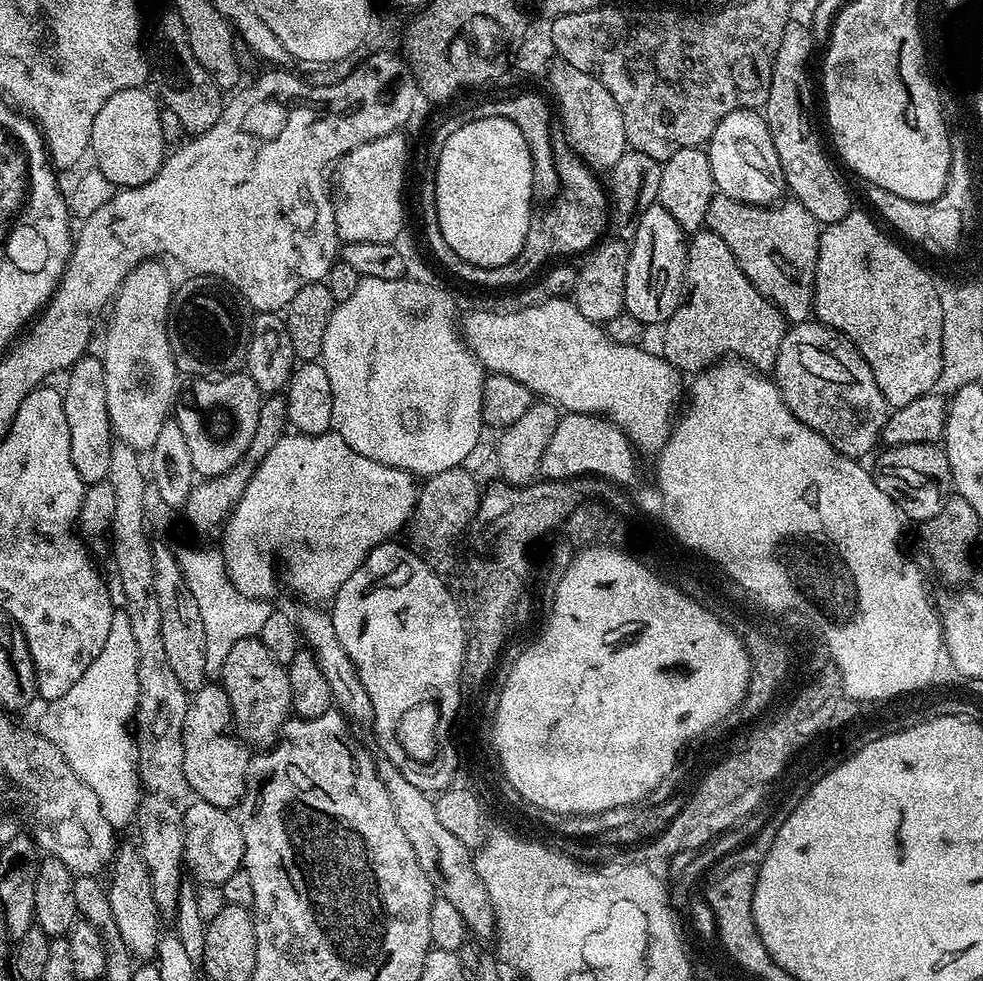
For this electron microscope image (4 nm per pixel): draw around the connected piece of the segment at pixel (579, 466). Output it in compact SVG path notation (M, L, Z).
M570 412L561 415L554 435L546 442L546 450L540 459L539 475L545 480L575 481L578 476L594 476L628 486L636 476L638 465L636 449L628 441L628 435L617 424L597 414Z

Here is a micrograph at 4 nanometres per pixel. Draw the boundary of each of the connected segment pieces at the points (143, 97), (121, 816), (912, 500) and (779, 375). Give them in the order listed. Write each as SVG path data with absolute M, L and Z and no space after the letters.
M147 87L118 90L106 98L106 106L98 110L92 127L90 156L94 167L117 189L137 188L149 184L166 159L162 138L161 101Z
M116 610L112 614L110 634L106 634L106 642L102 650L98 650L98 658L94 658L94 662L86 666L86 674L82 674L82 678L78 678L78 682L74 682L74 686L70 686L70 690L62 694L62 698L49 700L43 705L44 713L41 714L40 725L38 725L39 731L51 744L56 741L56 732L60 732L60 740L64 740L64 744L58 745L59 751L64 748L61 752L62 758L67 758L68 752L80 752L80 756L92 756L92 748L96 748L96 752L116 752L116 756L112 756L112 764L96 764L96 768L92 768L88 760L80 760L80 764L72 760L69 765L74 770L74 774L78 774L78 778L82 778L82 782L90 786L90 790L96 788L94 798L98 798L98 802L102 805L102 814L114 830L121 830L120 828L126 827L128 823L131 825L140 808L142 789L140 769L136 766L133 728L137 696L138 652L137 647L134 646L134 634L130 631L130 618L127 611Z
M907 444L897 448L885 447L883 451L872 472L878 490L891 498L907 519L909 516L913 522L919 522L934 518L954 488L952 471L943 447L936 444Z
M805 322L792 324L785 331L776 359L774 383L790 414L794 414L798 422L810 426L810 430L822 434L822 438L826 438L826 442L830 442L830 446L834 446L834 450L842 455L864 458L875 444L881 443L880 431L888 421L890 411L882 398L882 390L878 390L878 382L874 382L874 374L859 350L830 326L819 322Z

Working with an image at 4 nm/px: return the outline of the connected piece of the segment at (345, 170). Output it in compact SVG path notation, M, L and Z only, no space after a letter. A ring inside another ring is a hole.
M392 132L381 140L371 140L354 150L350 150L335 165L336 192L336 235L344 244L354 242L399 241L400 231L404 228L404 167L408 164L408 144L400 132Z

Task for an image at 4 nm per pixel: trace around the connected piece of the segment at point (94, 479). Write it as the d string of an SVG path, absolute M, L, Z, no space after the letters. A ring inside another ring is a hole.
M85 354L67 369L68 381L62 384L66 426L70 426L70 458L74 458L74 470L84 480L85 485L103 484L110 470L110 450L114 443L114 433L110 414L106 406L106 378L104 361L99 355Z

